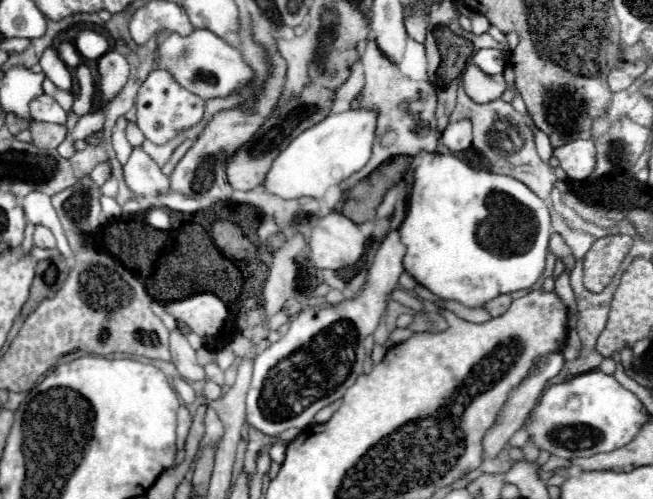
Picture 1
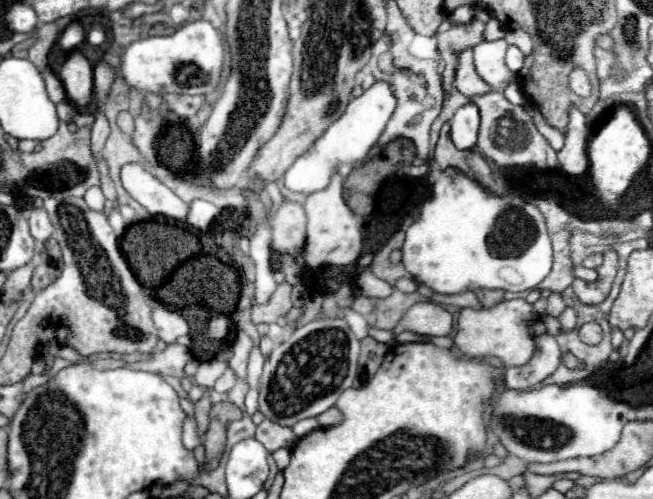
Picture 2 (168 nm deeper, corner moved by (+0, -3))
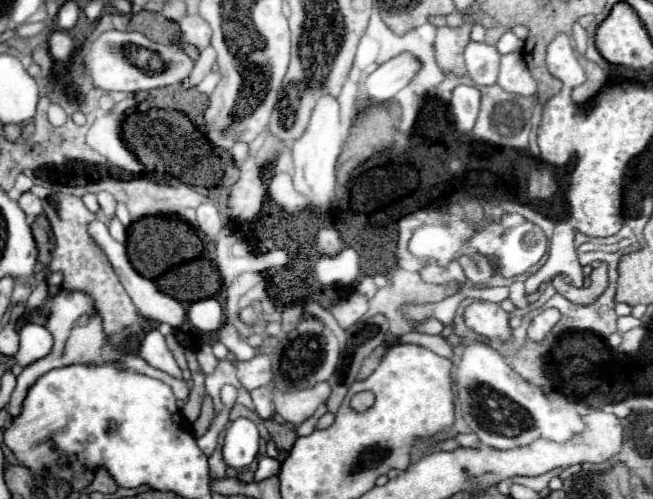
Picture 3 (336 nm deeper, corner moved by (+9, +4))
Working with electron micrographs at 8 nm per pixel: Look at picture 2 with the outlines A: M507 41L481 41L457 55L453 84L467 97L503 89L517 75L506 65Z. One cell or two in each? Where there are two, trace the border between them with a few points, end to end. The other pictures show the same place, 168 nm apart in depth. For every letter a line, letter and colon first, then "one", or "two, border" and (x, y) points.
A: two, border (472, 48), (472, 60), (476, 74), (491, 90)

